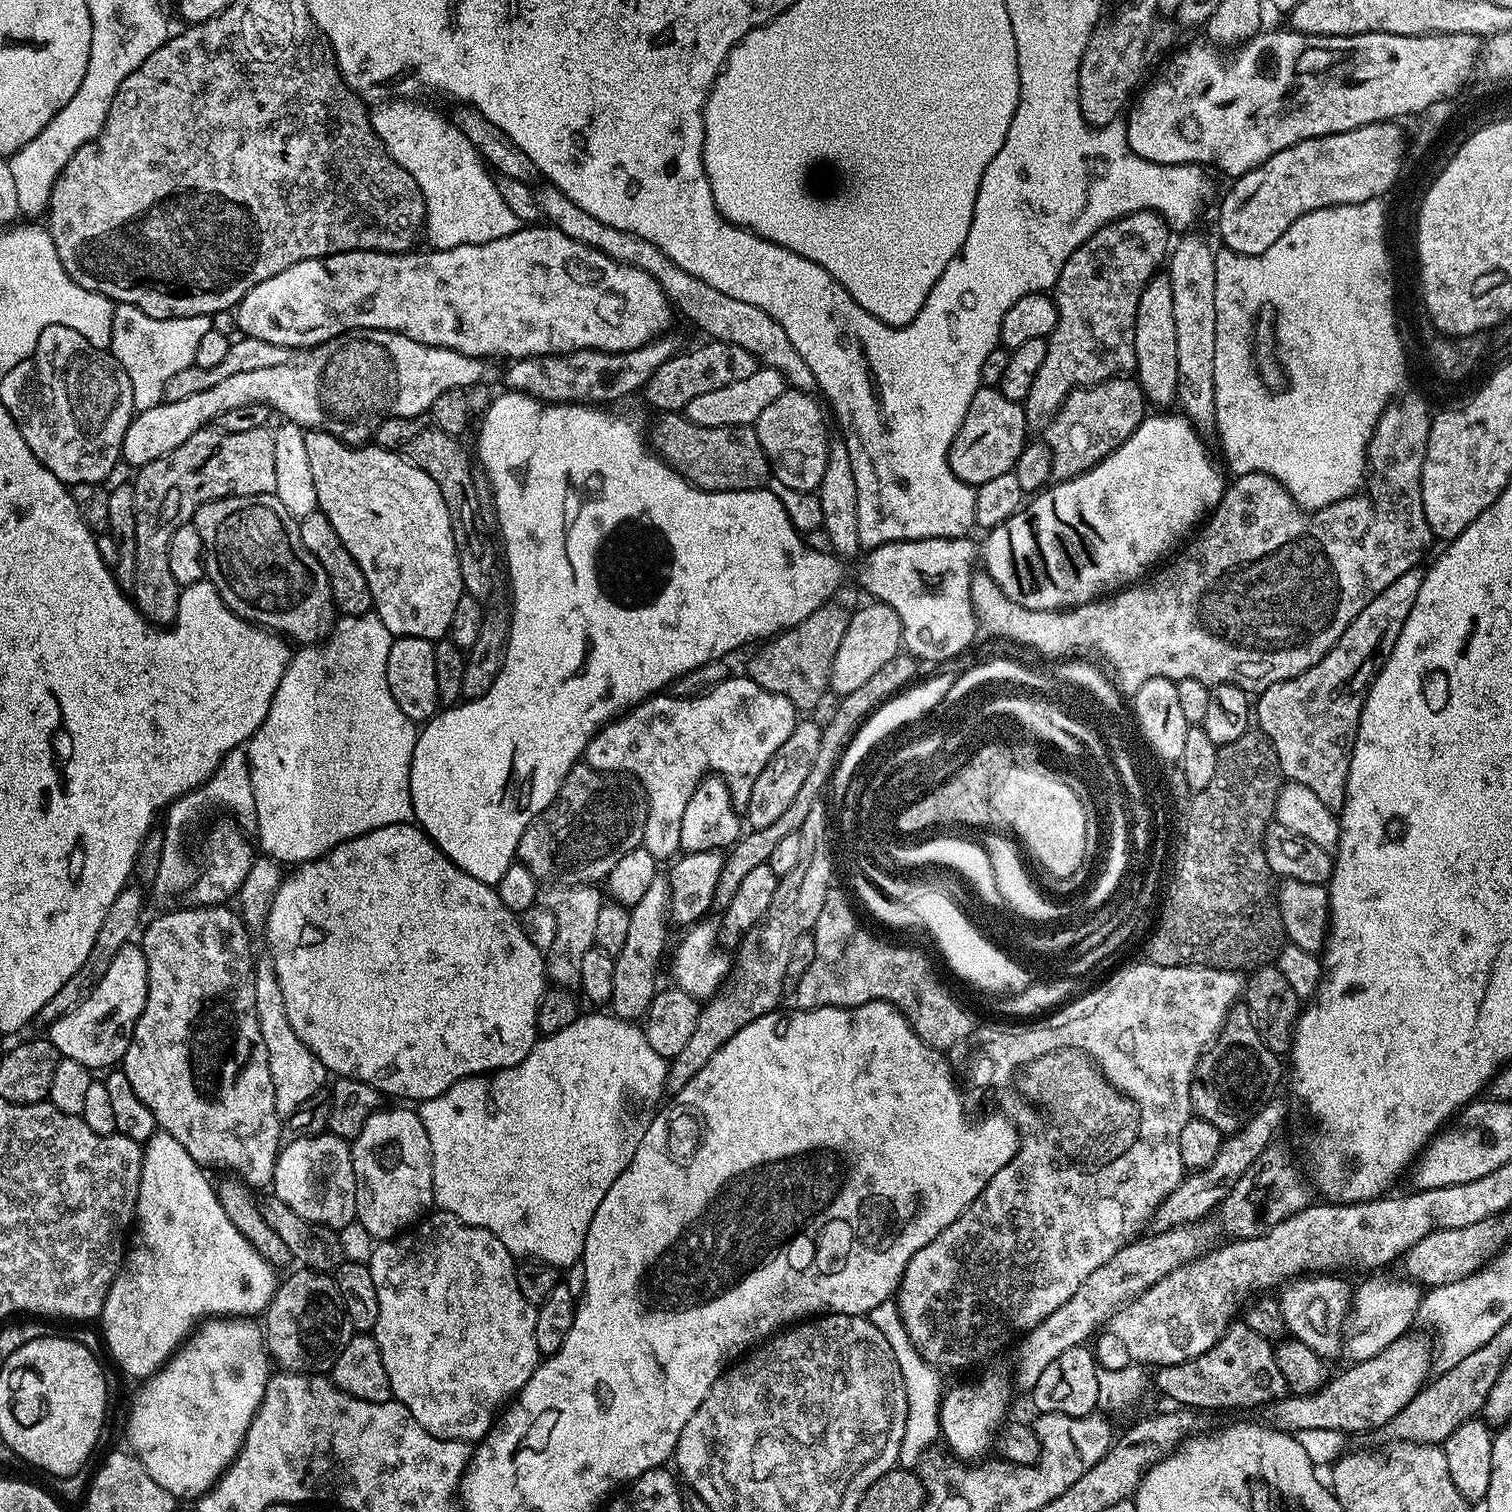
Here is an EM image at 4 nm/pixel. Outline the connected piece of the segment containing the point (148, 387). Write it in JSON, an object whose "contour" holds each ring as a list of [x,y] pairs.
{"contour":[[[116,304],[113,307],[112,324],[111,324],[111,342],[109,351],[116,359],[116,363],[123,369],[131,382],[133,392],[133,406],[135,411],[150,409],[163,401],[164,387],[166,382],[184,370],[193,365],[193,358],[198,348],[199,339],[207,334],[214,326],[213,319],[209,316],[187,316],[186,318],[176,319],[156,319],[150,318],[136,306],[129,304]]]}

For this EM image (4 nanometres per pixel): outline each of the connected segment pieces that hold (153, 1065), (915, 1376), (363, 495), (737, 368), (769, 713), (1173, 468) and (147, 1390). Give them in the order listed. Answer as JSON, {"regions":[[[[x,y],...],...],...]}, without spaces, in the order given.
{"regions":[[[[205,904],[203,906],[183,906],[173,912],[164,912],[157,920],[148,924],[144,937],[138,940],[144,950],[148,967],[148,993],[146,1006],[134,1026],[134,1034],[130,1046],[122,1061],[122,1071],[130,1078],[130,1086],[134,1086],[134,1094],[146,1102],[146,1110],[154,1114],[159,1131],[170,1134],[186,1146],[186,1154],[194,1158],[194,1162],[205,1169],[229,1168],[233,1177],[239,1178],[249,1189],[267,1189],[274,1178],[274,1166],[280,1156],[282,1147],[282,1117],[274,1110],[274,1082],[270,1079],[270,1062],[266,1058],[266,1042],[262,1042],[262,1029],[258,1026],[258,1002],[254,1002],[254,978],[256,965],[252,956],[252,944],[248,941],[249,929],[245,928],[239,911],[222,904]]],[[[895,1299],[880,1302],[866,1315],[871,1324],[878,1326],[878,1330],[886,1338],[890,1350],[894,1353],[894,1358],[898,1361],[899,1370],[902,1371],[903,1385],[906,1386],[907,1416],[897,1465],[914,1470],[919,1467],[922,1456],[935,1445],[933,1443],[942,1434],[940,1431],[940,1401],[943,1400],[944,1385],[942,1386],[940,1380],[941,1373],[925,1362],[914,1342],[910,1340]]],[[[319,430],[305,431],[304,437],[310,475],[314,477],[316,507],[330,518],[334,534],[342,538],[342,546],[346,546],[354,562],[358,562],[366,578],[375,616],[390,630],[393,638],[413,636],[433,642],[445,639],[458,598],[466,593],[460,573],[460,555],[456,553],[456,539],[452,533],[452,515],[442,498],[442,490],[438,490],[438,482],[389,448],[353,446]]],[[[709,339],[701,348],[693,352],[677,351],[644,383],[642,397],[650,407],[656,408],[657,413],[683,413],[684,408],[693,398],[698,398],[710,390],[719,390],[721,386],[730,386],[730,382],[739,382],[741,378],[750,378],[758,367],[754,353],[744,350],[742,346],[731,344],[728,341]]],[[[740,674],[731,680],[725,678],[719,684],[694,696],[674,696],[671,694],[653,694],[648,699],[629,708],[622,716],[617,716],[609,724],[603,725],[593,734],[586,746],[582,760],[600,772],[615,772],[634,776],[643,786],[648,799],[646,830],[643,847],[658,862],[671,861],[680,852],[680,831],[682,830],[682,813],[690,794],[698,782],[709,774],[721,776],[728,789],[732,804],[737,810],[747,809],[750,802],[750,790],[758,782],[758,774],[770,762],[770,758],[790,738],[798,722],[798,710],[788,698],[774,694],[758,682]]],[[[1145,415],[1144,421],[1138,426],[1138,430],[1134,430],[1134,434],[1130,434],[1130,438],[1126,438],[1126,442],[1122,442],[1122,446],[1118,446],[1109,456],[1099,460],[1089,472],[1075,476],[1073,480],[1061,480],[1053,483],[1053,488],[1048,486],[1036,492],[1023,505],[1021,511],[1016,512],[1009,518],[1007,524],[1000,524],[985,535],[988,536],[984,540],[984,560],[988,563],[986,571],[996,581],[1000,591],[1005,593],[1013,603],[1021,604],[1030,610],[1046,610],[1047,612],[1067,610],[1075,608],[1077,604],[1089,604],[1091,600],[1103,597],[1109,590],[1119,590],[1129,582],[1139,581],[1153,567],[1151,564],[1159,556],[1166,555],[1168,551],[1171,553],[1201,523],[1202,517],[1209,511],[1210,506],[1219,504],[1224,497],[1226,480],[1220,477],[1220,472],[1212,465],[1207,450],[1200,445],[1201,433],[1193,428],[1192,423],[1183,415],[1156,415],[1160,416]]],[[[209,1318],[193,1331],[192,1335],[180,1345],[180,1349],[154,1375],[147,1377],[141,1383],[144,1385],[137,1390],[136,1401],[133,1402],[132,1409],[128,1412],[128,1440],[132,1443],[130,1445],[131,1451],[136,1459],[142,1462],[146,1474],[150,1474],[150,1478],[154,1478],[154,1482],[158,1482],[158,1486],[162,1486],[162,1490],[166,1490],[171,1496],[177,1498],[183,1498],[183,1496],[199,1498],[215,1486],[221,1474],[232,1465],[233,1458],[238,1454],[238,1450],[246,1438],[246,1430],[252,1419],[256,1417],[258,1406],[266,1394],[266,1386],[270,1375],[268,1364],[270,1368],[270,1357],[266,1347],[264,1330],[255,1319]]]]}

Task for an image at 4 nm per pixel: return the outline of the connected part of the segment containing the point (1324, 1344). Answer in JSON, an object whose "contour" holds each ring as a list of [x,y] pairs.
{"contour":[[[1308,1274],[1285,1283],[1278,1292],[1285,1329],[1323,1358],[1341,1355],[1342,1325],[1350,1315],[1354,1299],[1353,1285],[1338,1277],[1336,1274]]]}

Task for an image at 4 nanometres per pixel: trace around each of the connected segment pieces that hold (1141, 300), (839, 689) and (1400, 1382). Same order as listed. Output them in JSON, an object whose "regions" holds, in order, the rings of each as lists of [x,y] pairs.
{"regions":[[[[1157,274],[1148,279],[1142,294],[1138,298],[1136,311],[1136,329],[1134,330],[1134,354],[1136,366],[1134,379],[1144,393],[1149,405],[1157,404],[1157,409],[1164,410],[1168,403],[1176,400],[1178,386],[1178,338],[1174,335],[1174,298],[1170,291],[1170,278],[1167,274]]],[[[873,602],[864,608],[857,608],[848,616],[846,634],[842,634],[842,642],[838,642],[838,652],[834,654],[832,669],[828,674],[828,686],[837,697],[850,694],[850,690],[858,690],[867,682],[885,662],[890,662],[901,651],[902,637],[900,621],[890,606]]],[[[1405,1334],[1398,1337],[1382,1354],[1374,1354],[1374,1358],[1353,1363],[1352,1368],[1345,1370],[1341,1376],[1333,1375],[1331,1379],[1319,1391],[1308,1395],[1286,1396],[1283,1400],[1278,1400],[1274,1404],[1265,1404],[1259,1409],[1258,1416],[1263,1423],[1270,1428],[1277,1428],[1279,1432],[1295,1434],[1302,1430],[1326,1430],[1327,1432],[1368,1432],[1371,1428],[1383,1429],[1405,1408],[1420,1392],[1429,1379],[1428,1367],[1434,1364],[1434,1352],[1428,1349],[1428,1344],[1420,1336]]]]}

